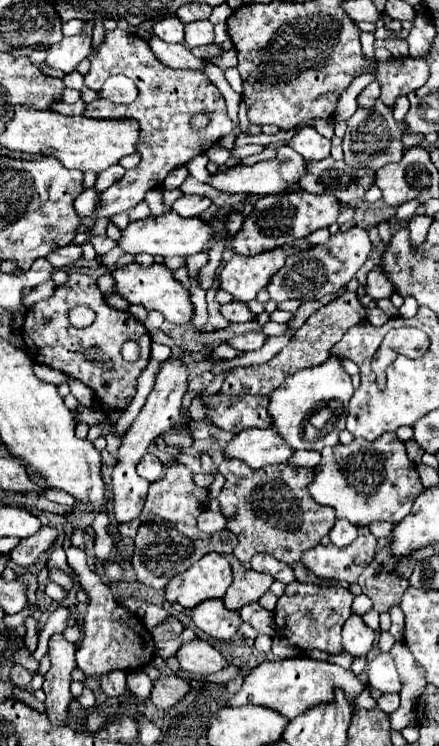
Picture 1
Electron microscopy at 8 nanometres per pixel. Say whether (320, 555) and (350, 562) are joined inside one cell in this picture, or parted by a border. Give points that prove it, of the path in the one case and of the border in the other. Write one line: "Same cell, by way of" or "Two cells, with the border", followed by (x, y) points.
Same cell, by way of (335, 557)

